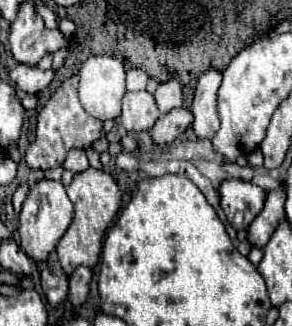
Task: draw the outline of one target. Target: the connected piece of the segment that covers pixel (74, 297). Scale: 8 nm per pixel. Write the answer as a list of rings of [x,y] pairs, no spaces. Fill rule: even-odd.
[[[77,267],[69,277],[69,299],[73,305],[81,305],[87,299],[89,283],[91,283],[91,269],[89,267]]]

